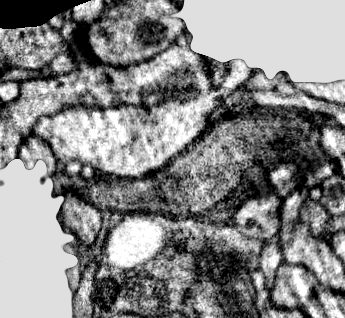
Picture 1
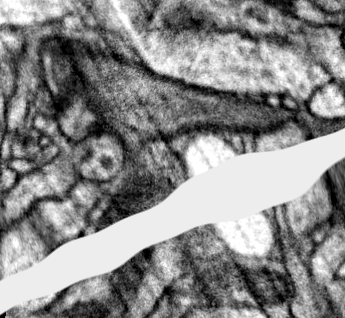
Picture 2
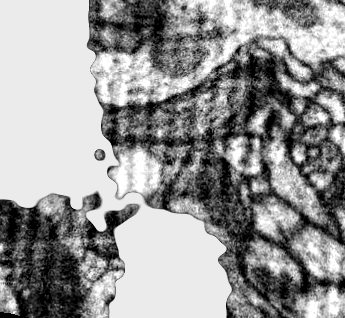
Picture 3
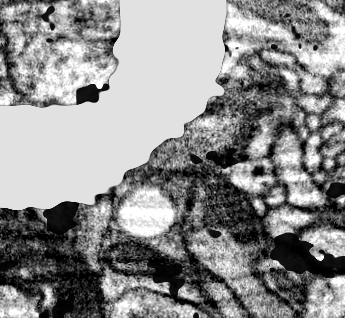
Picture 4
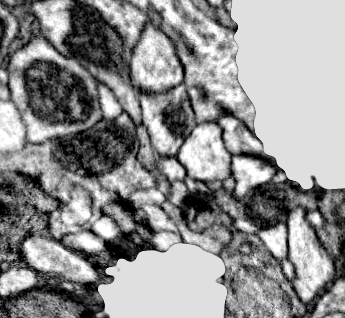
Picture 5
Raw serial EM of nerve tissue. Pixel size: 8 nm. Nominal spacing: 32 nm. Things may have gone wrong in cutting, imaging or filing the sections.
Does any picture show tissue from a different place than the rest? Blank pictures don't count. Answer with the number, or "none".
5

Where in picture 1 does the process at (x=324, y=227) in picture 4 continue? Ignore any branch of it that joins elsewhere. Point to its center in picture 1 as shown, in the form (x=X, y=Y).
(x=336, y=313)

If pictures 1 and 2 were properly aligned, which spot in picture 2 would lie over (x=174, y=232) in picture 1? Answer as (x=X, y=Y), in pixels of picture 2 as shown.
(x=175, y=157)

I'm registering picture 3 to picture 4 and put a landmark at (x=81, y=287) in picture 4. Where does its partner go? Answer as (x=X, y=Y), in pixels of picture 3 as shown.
(x=57, y=265)

